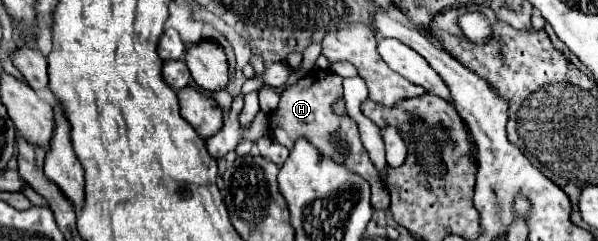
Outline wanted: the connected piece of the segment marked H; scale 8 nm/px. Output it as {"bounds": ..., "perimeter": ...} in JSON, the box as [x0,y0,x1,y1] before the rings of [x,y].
{"bounds":[268,69,390,211],"perimeter":[[[312,69],[308,75],[302,77],[298,83],[284,89],[278,109],[268,115],[270,117],[270,133],[274,135],[274,139],[278,143],[282,143],[288,149],[292,149],[292,145],[300,137],[308,139],[322,157],[332,157],[334,161],[340,161],[340,165],[348,165],[348,169],[352,169],[352,173],[364,177],[370,183],[374,209],[382,209],[382,211],[390,209],[388,191],[386,191],[384,183],[380,181],[378,169],[374,167],[372,159],[368,157],[366,147],[362,145],[358,123],[348,113],[338,115],[332,109],[332,105],[342,99],[342,81],[344,79],[340,75],[336,77],[336,73],[330,69]]]}

